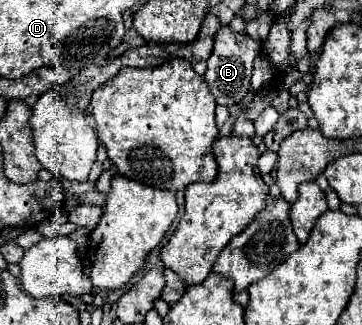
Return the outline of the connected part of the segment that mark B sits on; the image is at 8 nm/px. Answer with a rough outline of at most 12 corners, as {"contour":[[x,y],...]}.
{"contour":[[222,26],[206,82],[218,106],[250,90],[260,44]]}

